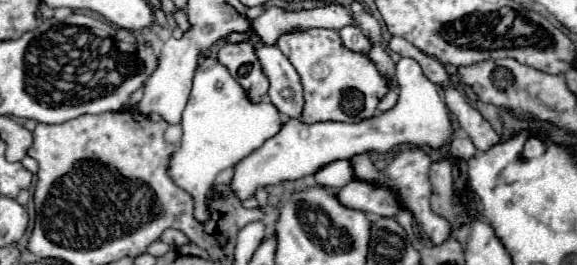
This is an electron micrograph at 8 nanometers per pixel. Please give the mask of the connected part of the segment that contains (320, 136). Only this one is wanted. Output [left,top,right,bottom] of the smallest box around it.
[231,57,451,201]

